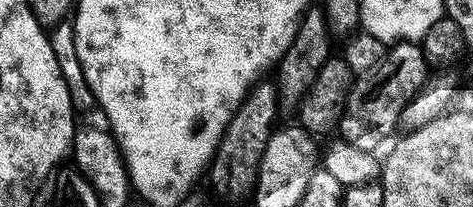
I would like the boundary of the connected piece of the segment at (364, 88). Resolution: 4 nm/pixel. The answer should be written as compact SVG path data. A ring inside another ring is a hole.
M399 41L393 44L371 71L355 78L342 114L341 138L356 145L356 149L377 152L378 146L394 130L399 130L404 109L427 82L426 71L428 72L428 64L417 42Z

